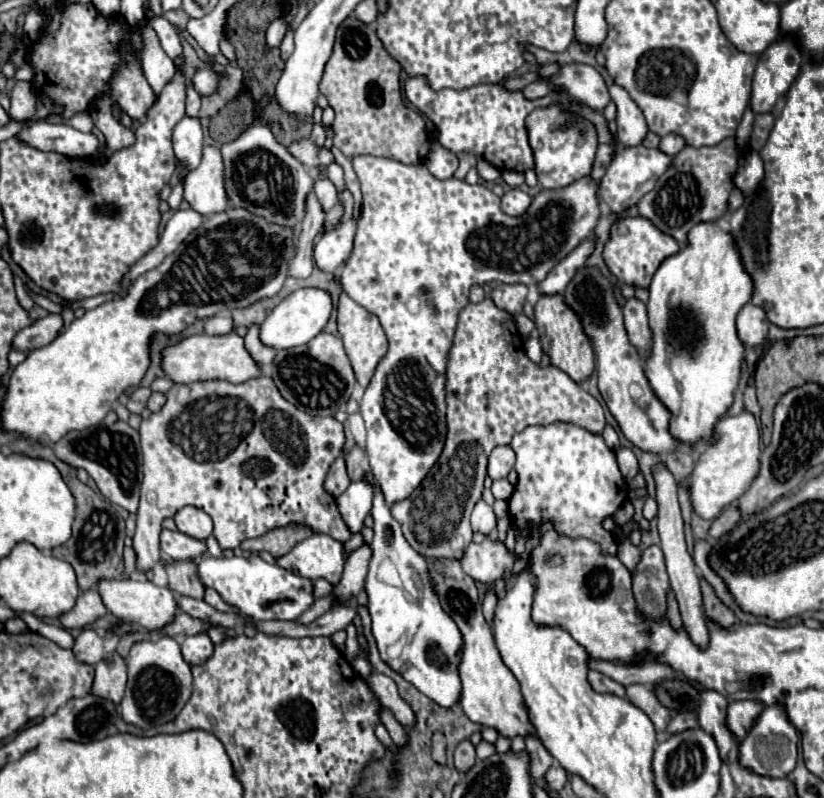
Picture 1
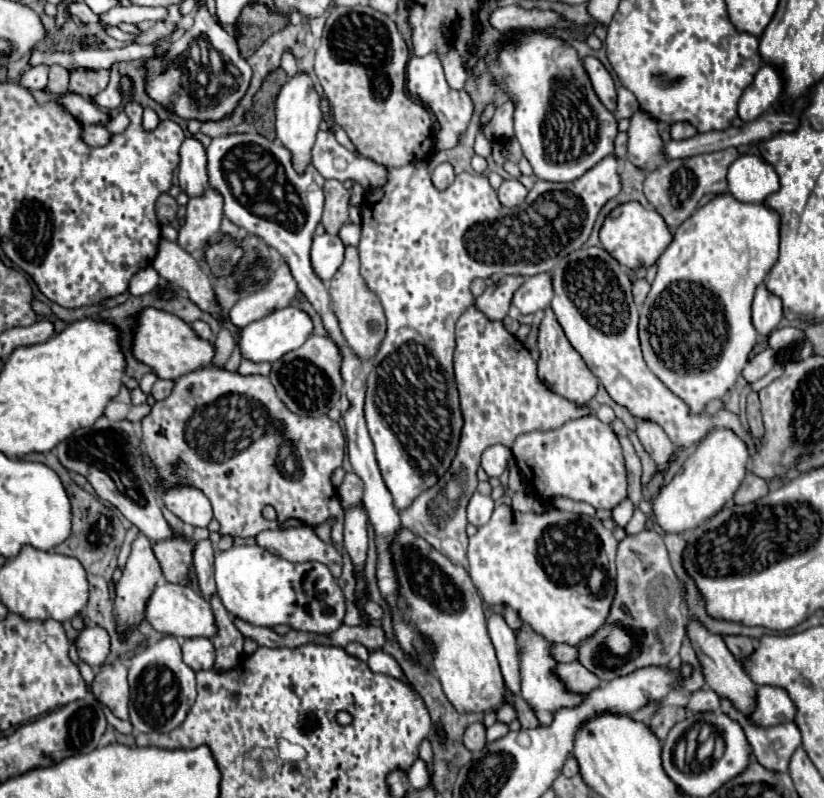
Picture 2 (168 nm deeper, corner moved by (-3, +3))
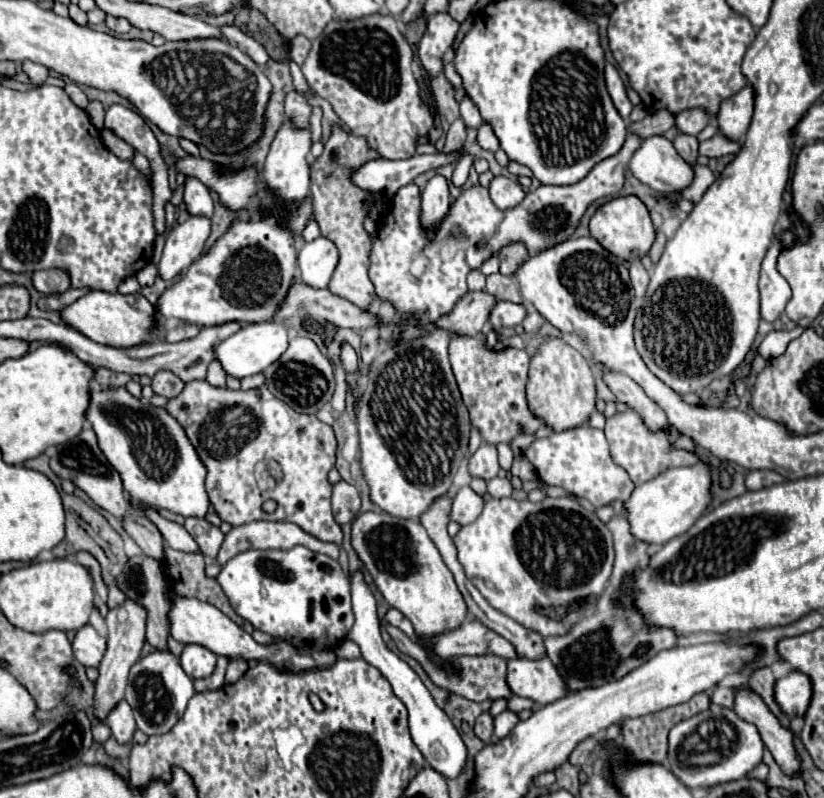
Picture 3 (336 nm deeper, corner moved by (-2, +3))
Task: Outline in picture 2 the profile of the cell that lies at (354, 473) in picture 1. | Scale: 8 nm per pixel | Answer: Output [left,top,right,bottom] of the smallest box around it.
[338,472,362,510]

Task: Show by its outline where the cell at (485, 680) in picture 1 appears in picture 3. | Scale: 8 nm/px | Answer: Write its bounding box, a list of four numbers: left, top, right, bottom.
[351,512,469,652]

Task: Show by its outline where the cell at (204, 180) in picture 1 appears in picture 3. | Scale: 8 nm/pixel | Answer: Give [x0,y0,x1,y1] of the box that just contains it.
[159,216,211,280]

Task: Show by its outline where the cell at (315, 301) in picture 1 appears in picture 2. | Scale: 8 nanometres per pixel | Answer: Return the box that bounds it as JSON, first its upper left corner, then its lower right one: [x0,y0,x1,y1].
[240,306,312,362]

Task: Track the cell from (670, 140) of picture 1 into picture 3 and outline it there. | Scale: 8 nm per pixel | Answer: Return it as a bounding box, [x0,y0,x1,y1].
[675,110,709,136]

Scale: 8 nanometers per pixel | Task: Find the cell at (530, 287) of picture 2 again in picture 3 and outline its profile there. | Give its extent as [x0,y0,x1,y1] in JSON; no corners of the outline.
[489,300,527,328]

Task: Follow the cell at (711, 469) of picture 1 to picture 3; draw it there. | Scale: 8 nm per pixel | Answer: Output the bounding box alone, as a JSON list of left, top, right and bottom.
[625,460,711,544]

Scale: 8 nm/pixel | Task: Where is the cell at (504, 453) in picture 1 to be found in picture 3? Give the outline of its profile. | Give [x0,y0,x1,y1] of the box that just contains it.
[469,444,499,480]

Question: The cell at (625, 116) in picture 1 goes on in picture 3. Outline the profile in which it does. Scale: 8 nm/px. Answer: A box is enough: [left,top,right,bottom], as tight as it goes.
[629,136,693,192]

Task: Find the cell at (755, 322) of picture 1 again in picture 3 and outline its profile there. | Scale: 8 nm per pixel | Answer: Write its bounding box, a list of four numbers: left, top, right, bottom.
[759,232,795,322]

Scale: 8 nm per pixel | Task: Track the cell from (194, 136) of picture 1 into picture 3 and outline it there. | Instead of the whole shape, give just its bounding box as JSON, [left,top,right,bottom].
[183,176,213,216]

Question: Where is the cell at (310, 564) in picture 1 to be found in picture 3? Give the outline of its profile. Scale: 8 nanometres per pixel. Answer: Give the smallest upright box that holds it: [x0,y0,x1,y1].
[217,520,339,564]

